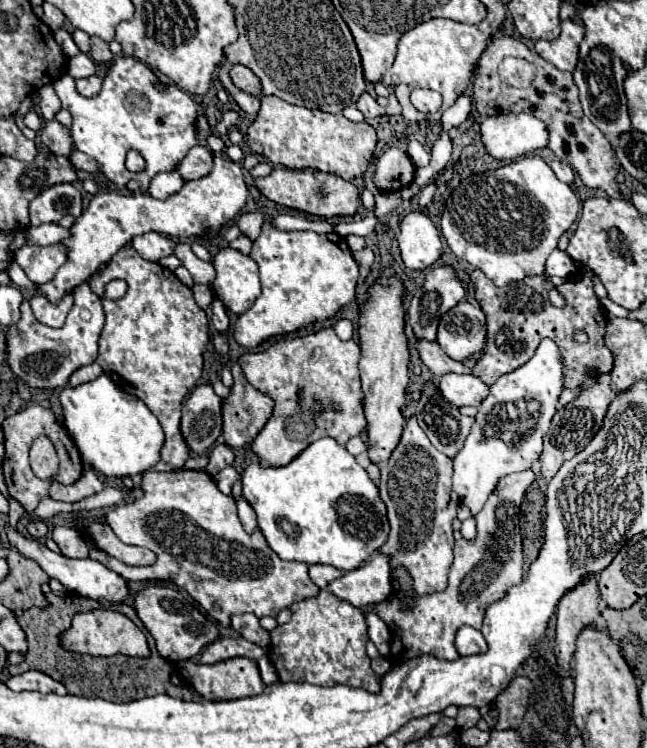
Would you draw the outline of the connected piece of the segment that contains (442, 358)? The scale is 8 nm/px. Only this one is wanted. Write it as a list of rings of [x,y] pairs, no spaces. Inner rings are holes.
[[[417,340],[417,350],[419,350],[419,356],[423,360],[423,364],[429,368],[429,372],[439,380],[441,376],[449,374],[449,372],[455,372],[455,374],[469,374],[471,370],[461,364],[461,362],[455,362],[451,360],[441,348],[437,342],[427,342],[427,340]]]

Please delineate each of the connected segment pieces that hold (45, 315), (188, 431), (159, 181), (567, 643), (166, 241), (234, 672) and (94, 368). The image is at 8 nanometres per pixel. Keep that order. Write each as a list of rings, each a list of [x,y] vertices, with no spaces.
[[[67,292],[57,304],[53,304],[53,302],[47,302],[47,298],[43,294],[35,294],[29,302],[31,302],[31,310],[37,320],[41,320],[47,326],[59,328],[65,322],[67,312],[73,306],[73,296],[71,296],[71,292]]]
[[[209,384],[197,386],[183,406],[181,432],[197,454],[209,450],[221,436],[221,398]]]
[[[177,170],[161,172],[161,174],[157,174],[157,178],[153,178],[153,182],[149,182],[149,194],[153,198],[165,200],[171,194],[177,194],[177,190],[181,190],[181,186],[183,186],[183,180]]]
[[[587,576],[587,580],[581,586],[577,586],[561,598],[557,606],[557,630],[553,646],[559,676],[571,676],[569,662],[575,652],[575,640],[583,628],[595,626],[599,618],[599,600],[601,598],[595,576]]]
[[[147,232],[147,234],[135,236],[135,238],[131,240],[131,246],[139,252],[141,258],[151,260],[151,262],[157,262],[159,258],[173,254],[175,242],[173,242],[169,236],[165,236],[165,234]]]
[[[231,658],[231,660],[225,660],[225,662],[211,664],[211,666],[195,664],[191,660],[185,660],[185,662],[179,662],[177,668],[185,672],[191,688],[203,700],[211,700],[211,702],[233,700],[233,698],[247,698],[247,696],[253,696],[253,694],[261,694],[261,690],[265,688],[265,684],[263,684],[263,680],[259,676],[257,662],[253,662],[249,658]]]
[[[93,362],[93,364],[89,364],[89,366],[79,368],[79,370],[71,376],[69,386],[79,386],[81,382],[91,382],[91,380],[93,380],[93,372],[97,372],[97,377],[103,373],[103,369],[99,364],[97,364],[97,362]]]

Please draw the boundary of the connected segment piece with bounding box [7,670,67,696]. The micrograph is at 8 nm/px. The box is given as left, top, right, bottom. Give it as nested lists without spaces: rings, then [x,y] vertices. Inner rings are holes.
[[[29,670],[25,674],[19,674],[19,676],[11,676],[7,680],[7,686],[15,692],[23,692],[23,690],[37,690],[37,692],[55,692],[55,694],[67,694],[67,690],[63,688],[61,682],[49,678],[47,674],[43,672],[37,672],[37,670]]]

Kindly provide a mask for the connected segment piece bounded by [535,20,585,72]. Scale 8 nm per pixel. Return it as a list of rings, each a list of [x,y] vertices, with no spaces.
[[[563,20],[561,22],[561,34],[557,40],[547,42],[547,40],[537,40],[535,42],[535,52],[551,62],[555,68],[573,72],[577,66],[577,54],[579,54],[579,44],[585,34],[585,28],[573,20]]]

